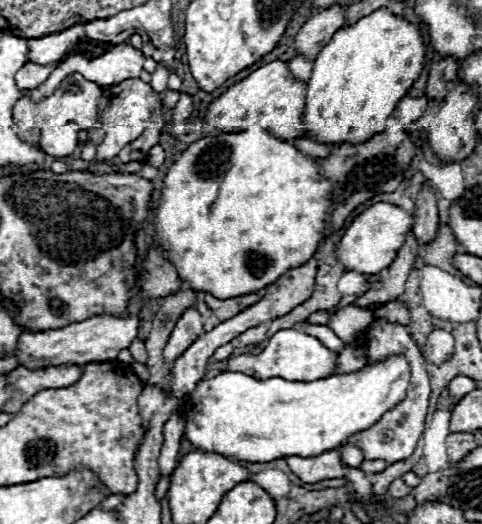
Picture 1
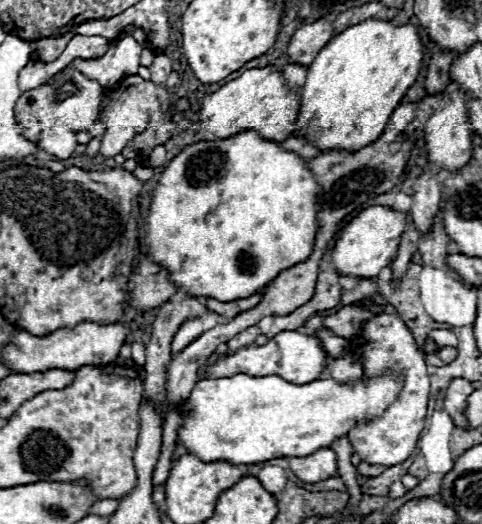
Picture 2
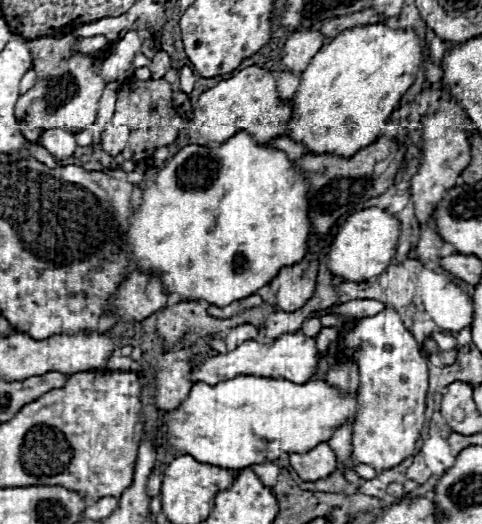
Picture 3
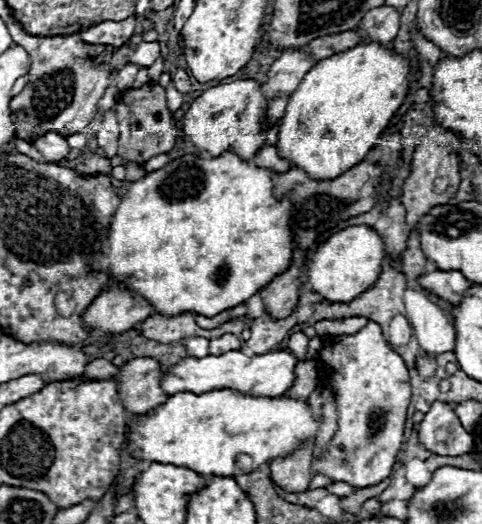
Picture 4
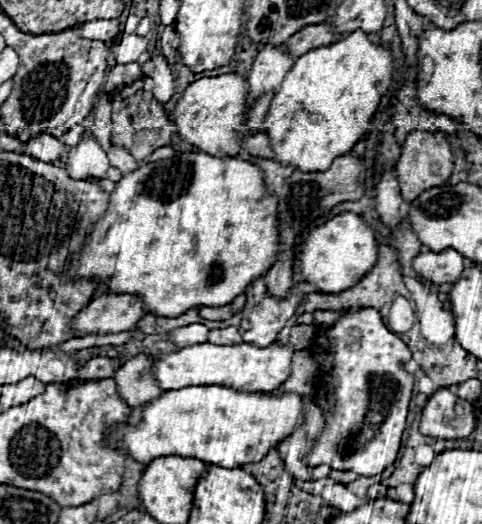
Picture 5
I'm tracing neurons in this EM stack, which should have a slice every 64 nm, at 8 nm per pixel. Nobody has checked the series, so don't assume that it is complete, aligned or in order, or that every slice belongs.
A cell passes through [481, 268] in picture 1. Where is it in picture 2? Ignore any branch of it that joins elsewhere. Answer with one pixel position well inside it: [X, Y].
[474, 270]

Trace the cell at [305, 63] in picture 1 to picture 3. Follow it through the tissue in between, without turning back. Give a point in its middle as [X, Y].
[288, 82]

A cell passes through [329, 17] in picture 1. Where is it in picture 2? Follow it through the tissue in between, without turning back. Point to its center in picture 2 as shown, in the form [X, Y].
[304, 47]

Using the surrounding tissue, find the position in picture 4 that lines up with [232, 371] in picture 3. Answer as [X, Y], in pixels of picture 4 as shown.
[215, 380]

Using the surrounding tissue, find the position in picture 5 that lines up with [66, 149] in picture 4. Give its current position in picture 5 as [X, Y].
[60, 148]

